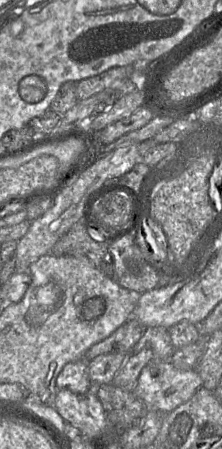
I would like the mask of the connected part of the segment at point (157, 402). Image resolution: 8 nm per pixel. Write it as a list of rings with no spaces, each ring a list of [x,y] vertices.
[[[152,360],[141,371],[134,393],[151,411],[168,414],[202,387],[195,370],[180,370],[170,360]]]

